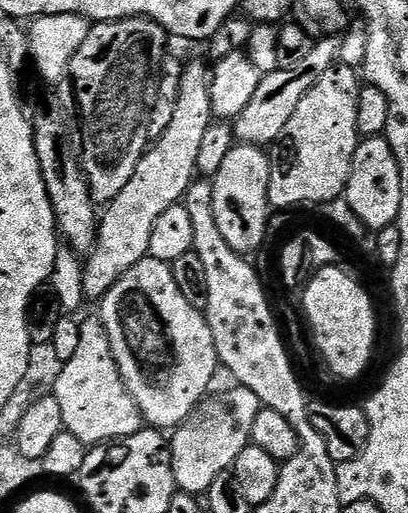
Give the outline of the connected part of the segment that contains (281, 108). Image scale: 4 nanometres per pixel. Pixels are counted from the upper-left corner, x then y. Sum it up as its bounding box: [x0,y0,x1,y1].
[234,35,342,146]

